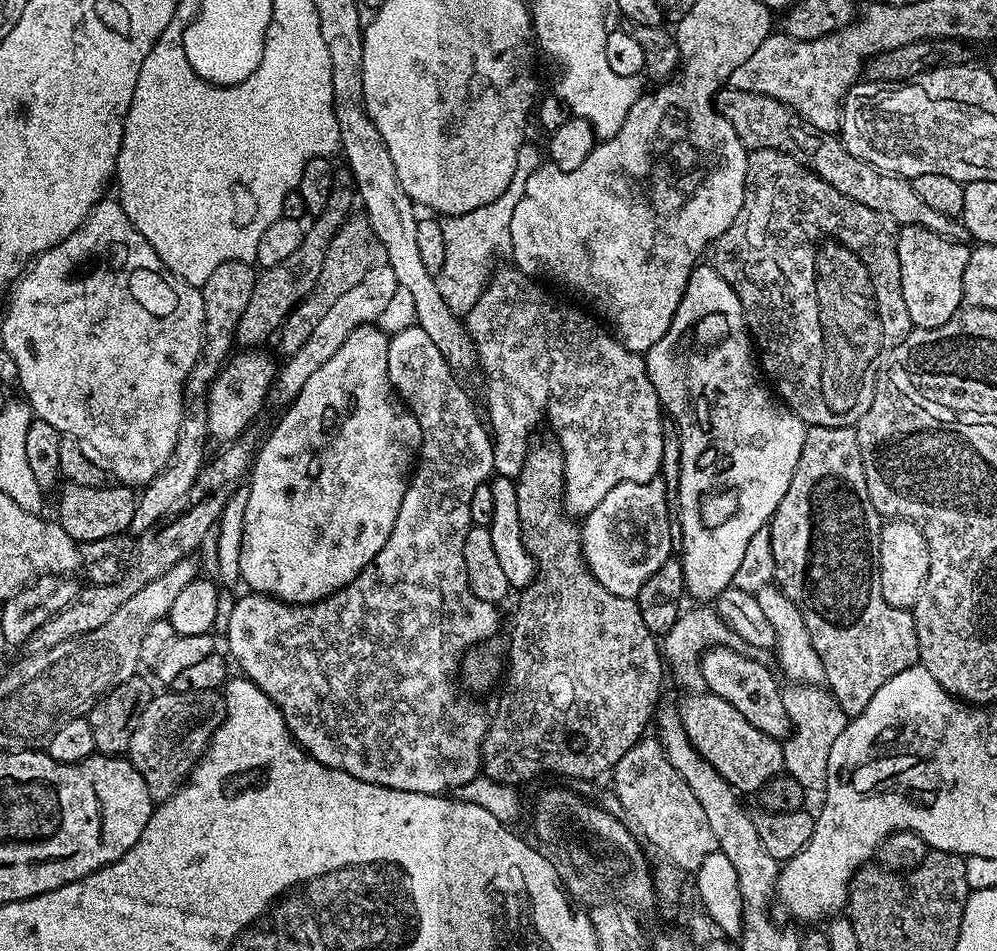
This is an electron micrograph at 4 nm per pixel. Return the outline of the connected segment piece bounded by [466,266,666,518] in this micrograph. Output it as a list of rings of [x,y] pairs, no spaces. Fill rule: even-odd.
[[[507,266],[500,273],[493,275],[489,279],[488,286],[474,302],[474,306],[466,314],[466,327],[472,344],[476,347],[476,359],[478,361],[478,372],[484,375],[484,404],[488,407],[486,412],[486,424],[490,429],[490,435],[494,441],[492,453],[494,454],[493,469],[499,475],[516,478],[520,475],[520,467],[524,464],[524,455],[528,453],[530,439],[528,435],[543,422],[544,416],[548,419],[548,424],[552,427],[555,443],[562,450],[564,455],[564,506],[573,517],[583,518],[588,515],[614,486],[622,482],[646,482],[655,480],[660,475],[660,463],[662,462],[662,442],[664,441],[665,421],[660,421],[662,409],[660,399],[650,382],[647,359],[641,353],[626,350],[615,335],[595,315],[587,316],[580,308],[575,308],[572,304],[563,304],[556,296],[551,296],[547,292],[543,283],[537,282],[533,277],[524,275],[519,268]]]

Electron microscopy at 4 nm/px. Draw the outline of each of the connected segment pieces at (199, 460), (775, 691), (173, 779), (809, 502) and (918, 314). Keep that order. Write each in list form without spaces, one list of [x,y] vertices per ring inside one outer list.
[[[235,260],[226,262],[206,278],[202,285],[204,293],[204,346],[200,359],[192,367],[191,382],[184,386],[184,421],[180,427],[180,437],[176,443],[176,453],[164,471],[152,479],[139,493],[131,531],[139,534],[149,532],[165,518],[173,515],[187,501],[188,491],[194,486],[200,472],[206,467],[204,451],[210,445],[208,434],[208,405],[206,403],[205,385],[200,385],[204,380],[204,371],[215,373],[221,367],[220,356],[227,357],[233,351],[236,338],[236,327],[242,318],[242,310],[246,310],[246,302],[250,302],[252,287],[256,281],[257,273],[252,272],[251,263]]]
[[[735,647],[710,648],[699,657],[700,676],[704,679],[703,687],[713,696],[722,698],[750,722],[758,726],[767,736],[784,738],[789,735],[790,723],[783,705],[782,689],[776,685],[772,672],[760,660],[752,656],[743,656]]]
[[[164,690],[161,696],[160,693],[153,695],[150,706],[142,710],[142,718],[134,730],[134,738],[130,738],[126,753],[138,774],[142,774],[142,782],[146,782],[146,790],[150,790],[153,801],[168,800],[192,775],[192,769],[208,749],[212,735],[225,715],[224,697],[219,691]]]
[[[811,426],[805,431],[802,454],[798,458],[798,466],[794,470],[794,478],[790,478],[790,490],[782,494],[782,502],[778,502],[778,510],[772,515],[770,531],[772,535],[772,548],[774,560],[774,584],[783,592],[785,598],[800,609],[802,622],[806,624],[810,642],[821,659],[822,668],[825,670],[824,679],[827,691],[831,693],[838,706],[851,718],[866,710],[870,706],[870,698],[878,694],[881,686],[886,686],[894,674],[902,674],[902,670],[910,670],[920,662],[918,654],[918,630],[916,617],[907,608],[895,608],[882,598],[881,574],[878,566],[878,549],[881,542],[882,517],[874,510],[870,502],[870,494],[866,490],[866,474],[862,470],[862,458],[858,450],[858,438],[855,427],[839,428],[838,426]]]
[[[905,224],[899,229],[896,238],[898,262],[900,263],[900,281],[902,298],[906,302],[906,314],[910,314],[913,328],[937,328],[942,322],[959,312],[964,304],[964,275],[966,262],[970,262],[970,248],[967,243],[947,240],[945,236],[934,234],[917,224]]]

